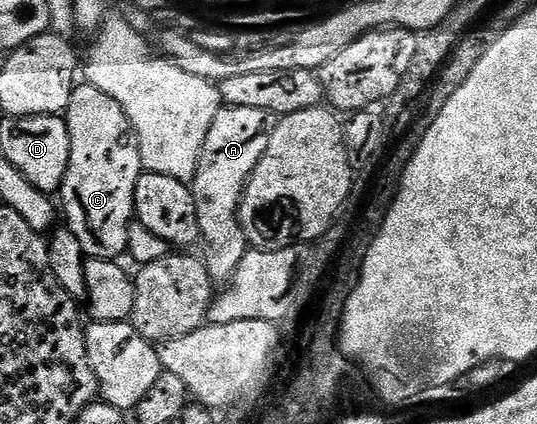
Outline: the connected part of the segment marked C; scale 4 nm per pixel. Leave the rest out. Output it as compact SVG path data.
M85 82L75 87L70 104L66 107L64 119L72 142L72 154L68 158L68 174L64 174L64 182L60 189L60 197L62 196L60 208L64 213L65 227L70 228L72 234L76 234L76 238L80 238L80 246L87 258L117 261L122 258L118 256L127 255L128 234L130 225L135 219L136 182L144 171L138 149L138 135L128 122L128 114L124 114L120 102L116 102L116 98L108 98L104 90L96 90L96 86Z

